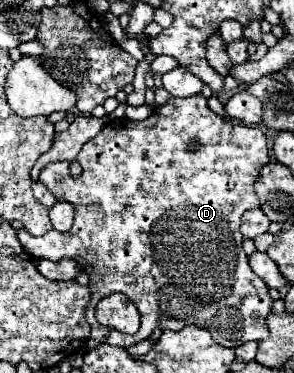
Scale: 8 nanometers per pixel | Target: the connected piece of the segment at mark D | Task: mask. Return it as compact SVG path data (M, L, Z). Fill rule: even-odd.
M203 95L171 97L171 101L161 107L145 121L131 121L127 117L109 121L81 147L77 161L83 173L79 177L69 175L69 161L45 165L39 173L39 181L47 185L55 199L69 201L75 207L73 227L67 233L49 231L41 237L19 231L17 239L31 257L49 261L71 257L89 275L91 305L85 317L91 323L91 347L99 343L129 347L145 341L155 329L181 331L185 325L197 325L209 331L219 345L229 349L237 349L247 341L263 341L269 337L265 319L271 313L273 299L269 297L269 287L259 281L249 267L249 259L241 247L243 235L239 223L247 209L259 207L253 183L261 167L269 163L267 139L259 127L231 123L215 115ZM193 141L199 143L199 151L195 153L187 151L187 145ZM111 293L125 293L137 305L141 329L135 335L119 333L97 321L95 307Z

